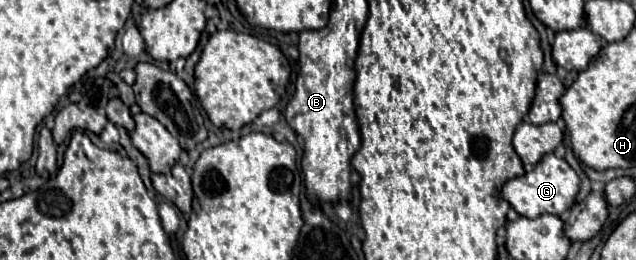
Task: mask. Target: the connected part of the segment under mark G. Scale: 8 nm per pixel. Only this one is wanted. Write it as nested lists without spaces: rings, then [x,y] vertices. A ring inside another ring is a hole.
[[[549,153],[549,155],[545,155],[541,159],[541,163],[533,171],[525,173],[525,175],[521,175],[517,179],[507,181],[503,185],[503,189],[501,189],[501,197],[505,201],[509,201],[511,207],[519,215],[529,217],[529,219],[535,219],[535,217],[545,215],[545,213],[563,215],[565,211],[569,211],[573,207],[573,203],[575,203],[575,197],[579,193],[579,187],[581,187],[581,179],[573,171],[573,167],[565,159],[559,159],[553,153]]]

